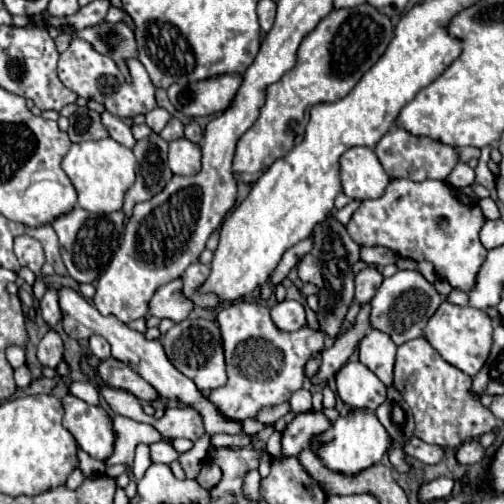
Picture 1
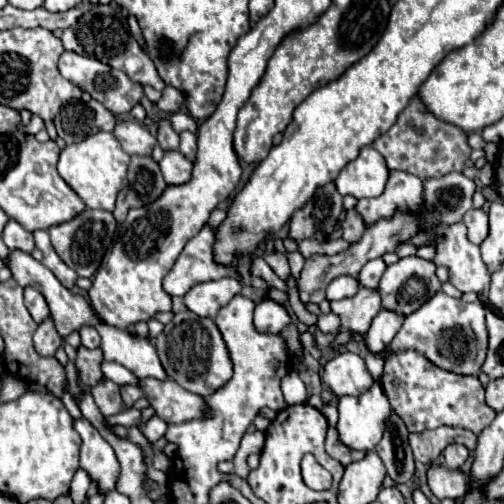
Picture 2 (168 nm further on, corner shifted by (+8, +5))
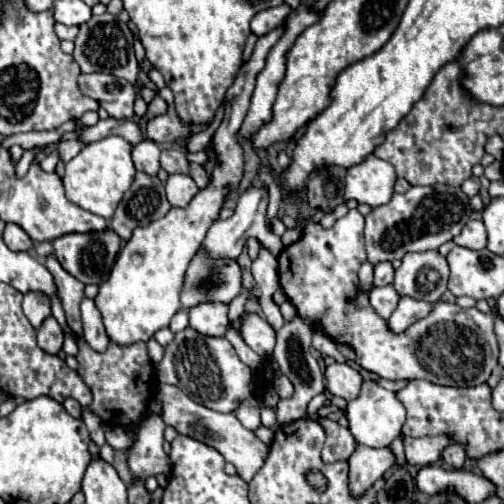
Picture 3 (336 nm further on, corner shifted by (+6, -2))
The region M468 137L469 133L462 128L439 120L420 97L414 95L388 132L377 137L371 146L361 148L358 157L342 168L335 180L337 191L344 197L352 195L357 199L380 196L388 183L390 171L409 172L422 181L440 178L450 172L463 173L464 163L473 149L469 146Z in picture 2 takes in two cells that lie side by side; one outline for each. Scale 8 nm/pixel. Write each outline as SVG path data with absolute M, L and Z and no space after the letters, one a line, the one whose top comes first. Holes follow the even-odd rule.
M414 95L405 110L398 115L395 124L388 132L377 137L371 146L384 156L390 171L409 172L426 181L450 172L463 173L464 163L470 158L473 149L469 146L468 137L469 133L462 128L439 120L426 108L420 97Z
M365 146L355 160L342 168L335 184L344 197L371 198L384 192L389 175L390 169L384 156L373 146Z

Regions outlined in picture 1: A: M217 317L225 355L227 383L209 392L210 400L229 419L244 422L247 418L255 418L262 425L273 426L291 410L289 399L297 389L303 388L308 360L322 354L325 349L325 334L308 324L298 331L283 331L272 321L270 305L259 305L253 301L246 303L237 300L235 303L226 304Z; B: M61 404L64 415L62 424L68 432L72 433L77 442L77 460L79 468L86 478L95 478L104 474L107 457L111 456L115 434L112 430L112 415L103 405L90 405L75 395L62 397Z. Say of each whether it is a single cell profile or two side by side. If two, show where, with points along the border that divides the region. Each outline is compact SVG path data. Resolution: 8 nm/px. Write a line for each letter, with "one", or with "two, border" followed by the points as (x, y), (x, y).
A: two, border (288, 402), (263, 406), (255, 414), (255, 417)
B: two, border (77, 446), (90, 455), (103, 462)

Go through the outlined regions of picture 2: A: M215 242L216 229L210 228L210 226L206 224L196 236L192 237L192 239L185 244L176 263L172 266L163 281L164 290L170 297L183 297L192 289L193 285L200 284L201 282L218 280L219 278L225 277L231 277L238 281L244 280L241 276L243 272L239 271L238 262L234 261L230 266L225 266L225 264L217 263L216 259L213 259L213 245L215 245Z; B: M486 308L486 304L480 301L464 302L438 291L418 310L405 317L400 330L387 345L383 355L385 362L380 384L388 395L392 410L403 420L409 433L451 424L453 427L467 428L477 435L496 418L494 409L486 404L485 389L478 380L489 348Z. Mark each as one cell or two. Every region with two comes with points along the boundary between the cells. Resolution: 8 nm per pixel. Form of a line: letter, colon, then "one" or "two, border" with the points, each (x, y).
A: one
B: two, border (385, 359), (393, 353), (412, 349), (439, 367), (462, 375), (470, 374), (477, 377)

